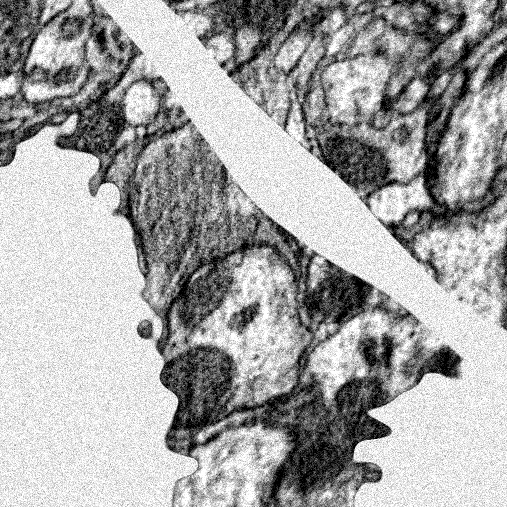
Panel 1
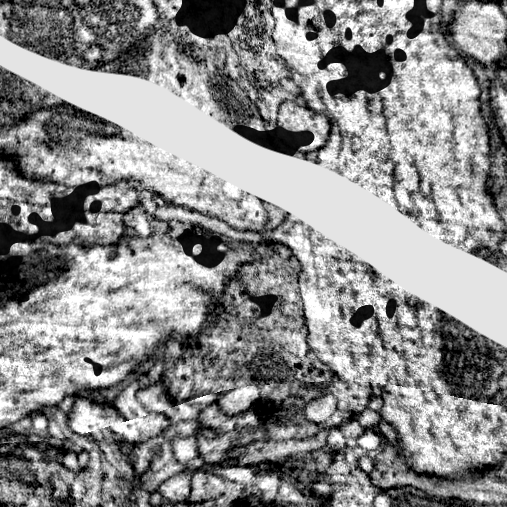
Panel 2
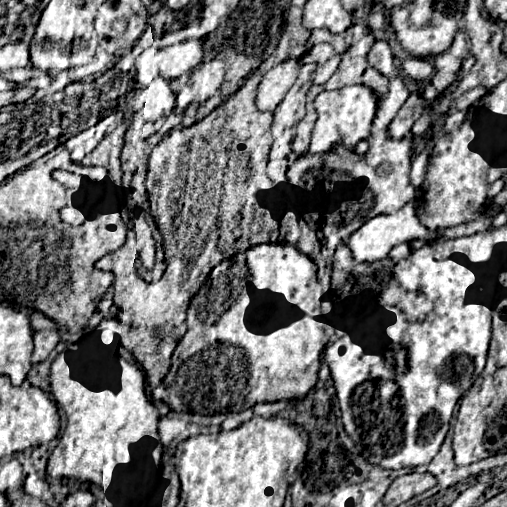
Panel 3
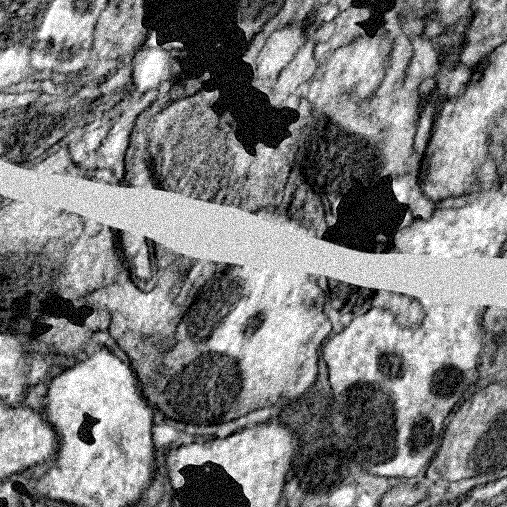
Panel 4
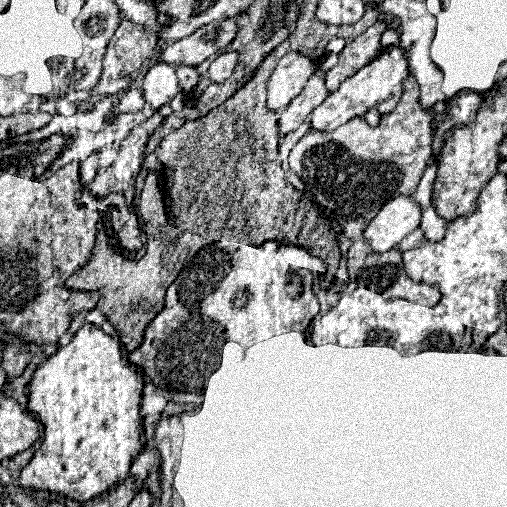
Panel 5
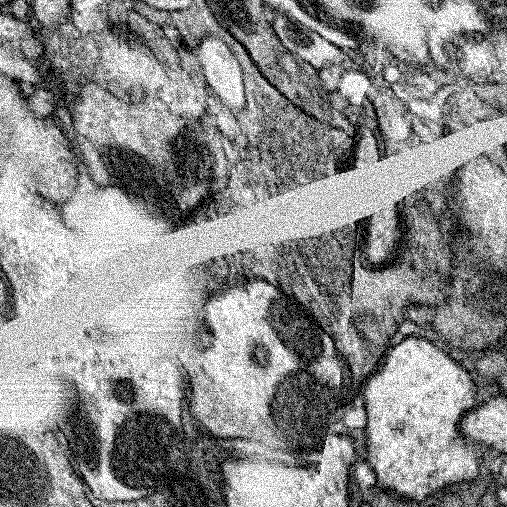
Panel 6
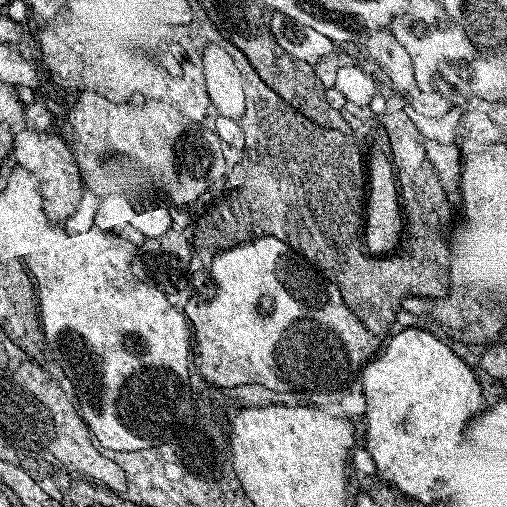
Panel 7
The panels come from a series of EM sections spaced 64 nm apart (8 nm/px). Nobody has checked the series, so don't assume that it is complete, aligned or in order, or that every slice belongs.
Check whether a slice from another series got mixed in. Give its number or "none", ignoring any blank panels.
2

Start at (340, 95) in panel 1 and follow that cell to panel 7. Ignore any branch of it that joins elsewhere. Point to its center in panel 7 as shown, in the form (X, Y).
(79, 59)

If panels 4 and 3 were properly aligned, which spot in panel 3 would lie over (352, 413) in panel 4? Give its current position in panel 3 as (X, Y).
(356, 412)

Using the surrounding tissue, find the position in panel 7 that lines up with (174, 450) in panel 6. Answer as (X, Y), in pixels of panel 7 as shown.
(181, 402)

